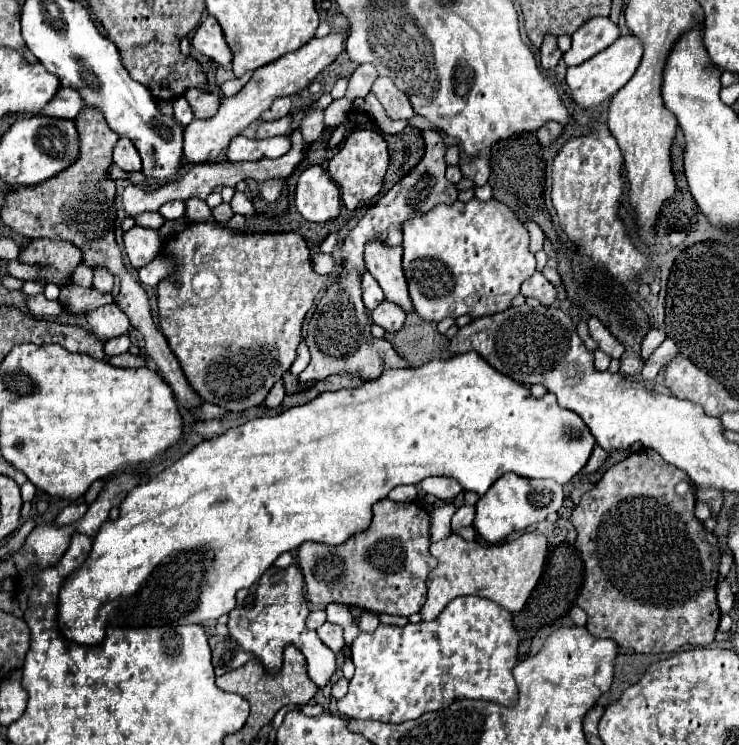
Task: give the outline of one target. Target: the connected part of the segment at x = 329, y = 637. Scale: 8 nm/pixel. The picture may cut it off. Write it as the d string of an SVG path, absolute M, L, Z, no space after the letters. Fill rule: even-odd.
M324 622L318 630L318 638L332 650L332 652L340 652L344 648L344 630L338 624L332 622Z

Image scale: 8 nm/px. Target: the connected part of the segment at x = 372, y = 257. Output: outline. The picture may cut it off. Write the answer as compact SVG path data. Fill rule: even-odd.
M378 240L366 244L366 266L368 272L378 280L380 288L386 294L386 300L396 302L404 312L414 312L406 276L402 270L402 248L400 246L386 246Z

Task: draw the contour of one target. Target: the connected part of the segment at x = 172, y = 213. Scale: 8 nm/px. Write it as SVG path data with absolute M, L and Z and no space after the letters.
M170 200L170 202L162 204L158 212L162 214L164 220L176 220L176 218L182 218L184 212L186 212L186 202L184 202L184 200Z

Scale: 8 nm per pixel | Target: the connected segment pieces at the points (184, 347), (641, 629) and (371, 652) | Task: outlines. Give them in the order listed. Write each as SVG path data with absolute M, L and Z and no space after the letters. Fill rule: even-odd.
M200 222L170 236L164 240L164 246L166 252L178 260L178 268L156 288L160 332L176 354L188 384L202 400L232 412L260 406L270 388L290 370L296 358L296 348L302 340L304 316L330 278L314 272L308 246L296 232L236 234Z
M654 450L630 454L626 460L610 466L598 484L582 496L570 522L578 532L574 546L582 556L586 574L576 604L588 614L586 628L592 636L610 638L618 646L642 654L678 652L684 644L708 646L714 642L714 632L720 620L716 604L720 550L716 536L696 520L694 506L696 496L692 480L682 470L668 468L662 456ZM680 482L690 486L686 496L676 492Z
M482 596L454 598L444 608L444 612L430 622L378 626L374 632L362 632L352 644L352 662L356 666L356 674L350 680L346 698L338 700L338 710L342 716L354 720L380 720L400 724L414 720L426 712L442 710L454 700L462 698L514 706L514 702L518 702L518 688L512 670L518 662L518 646L520 636L512 624L512 612Z

